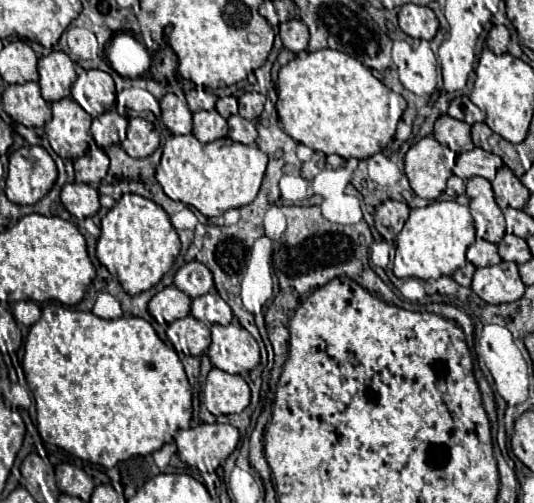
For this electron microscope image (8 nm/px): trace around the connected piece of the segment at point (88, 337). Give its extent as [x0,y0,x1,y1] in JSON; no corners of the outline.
[24,303,192,469]

